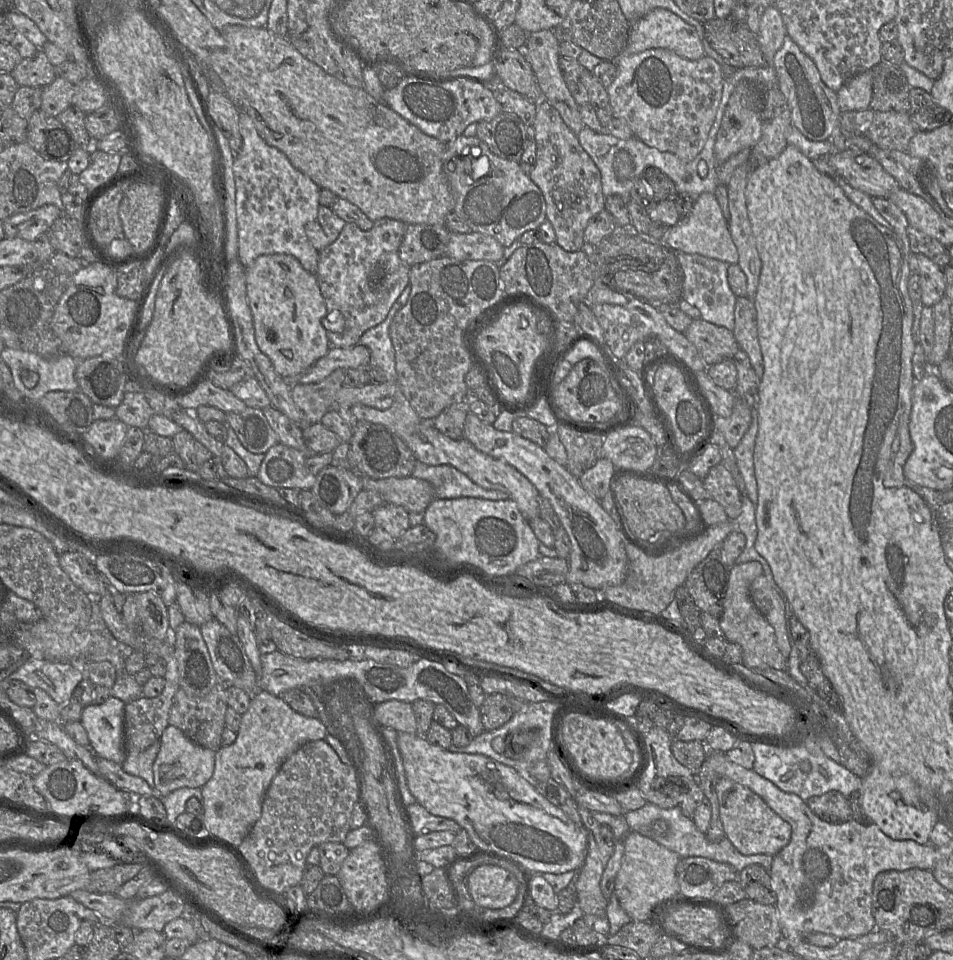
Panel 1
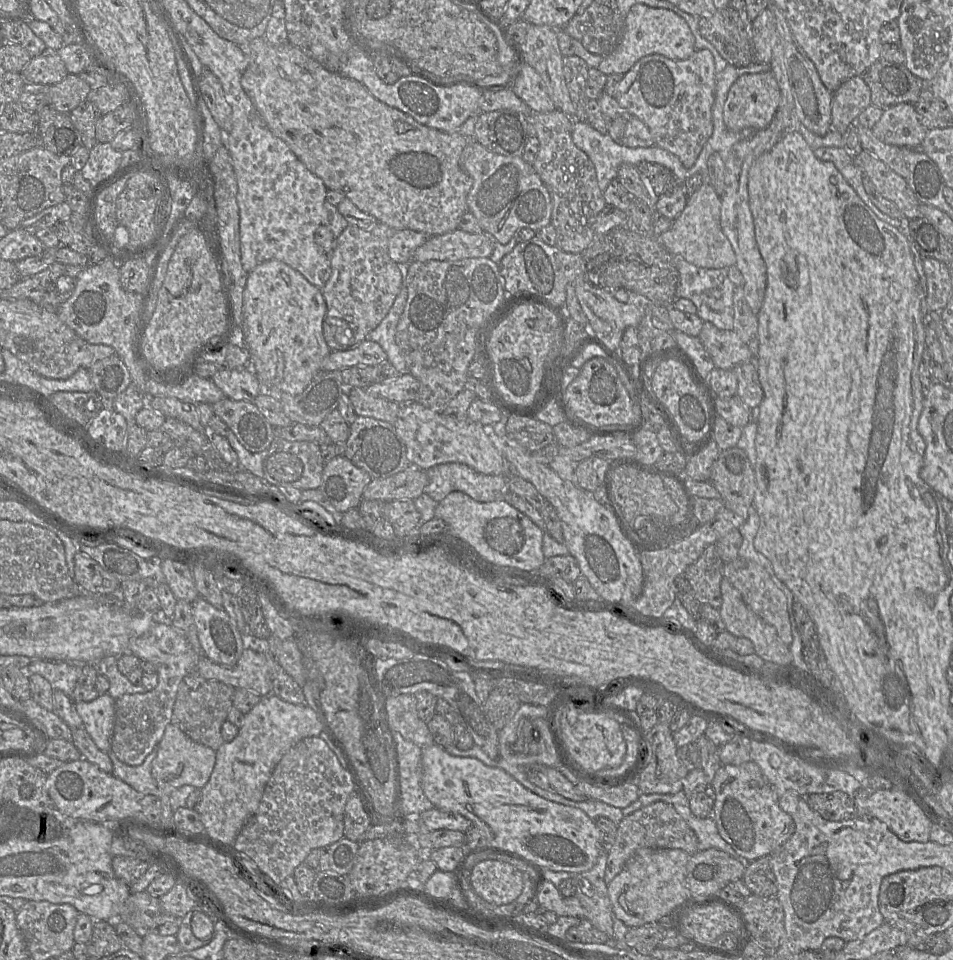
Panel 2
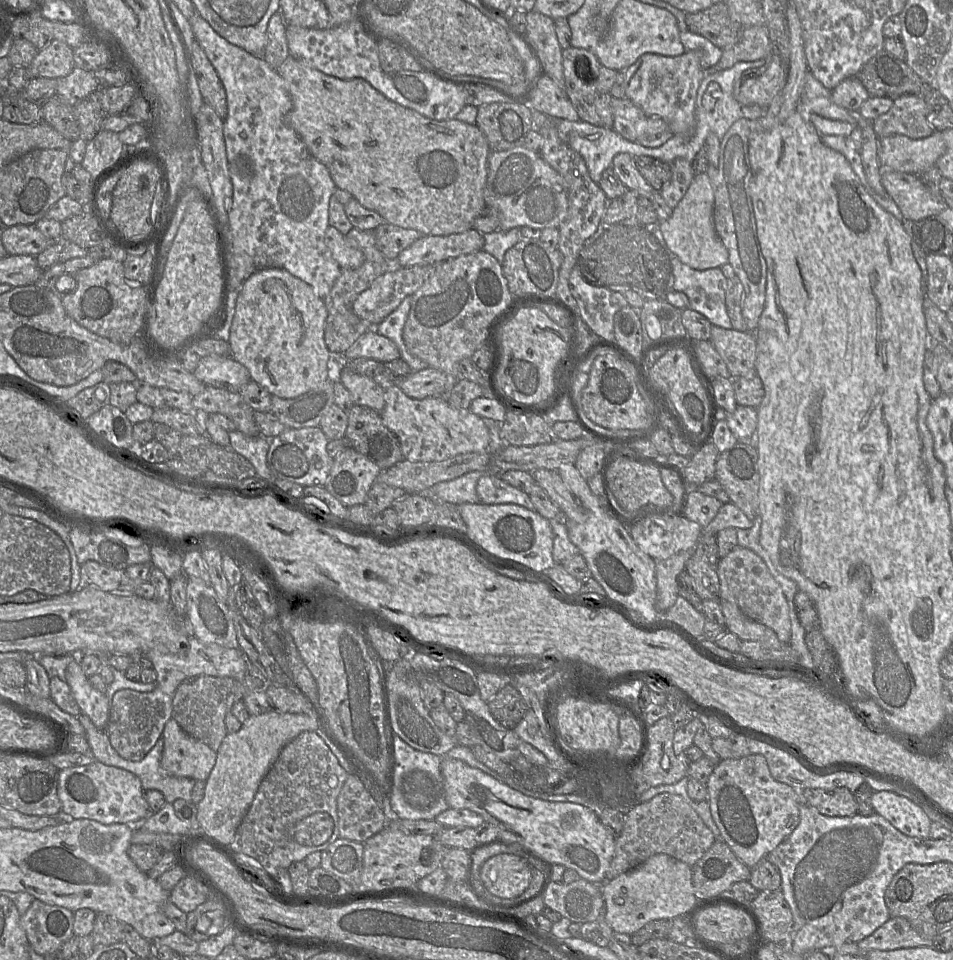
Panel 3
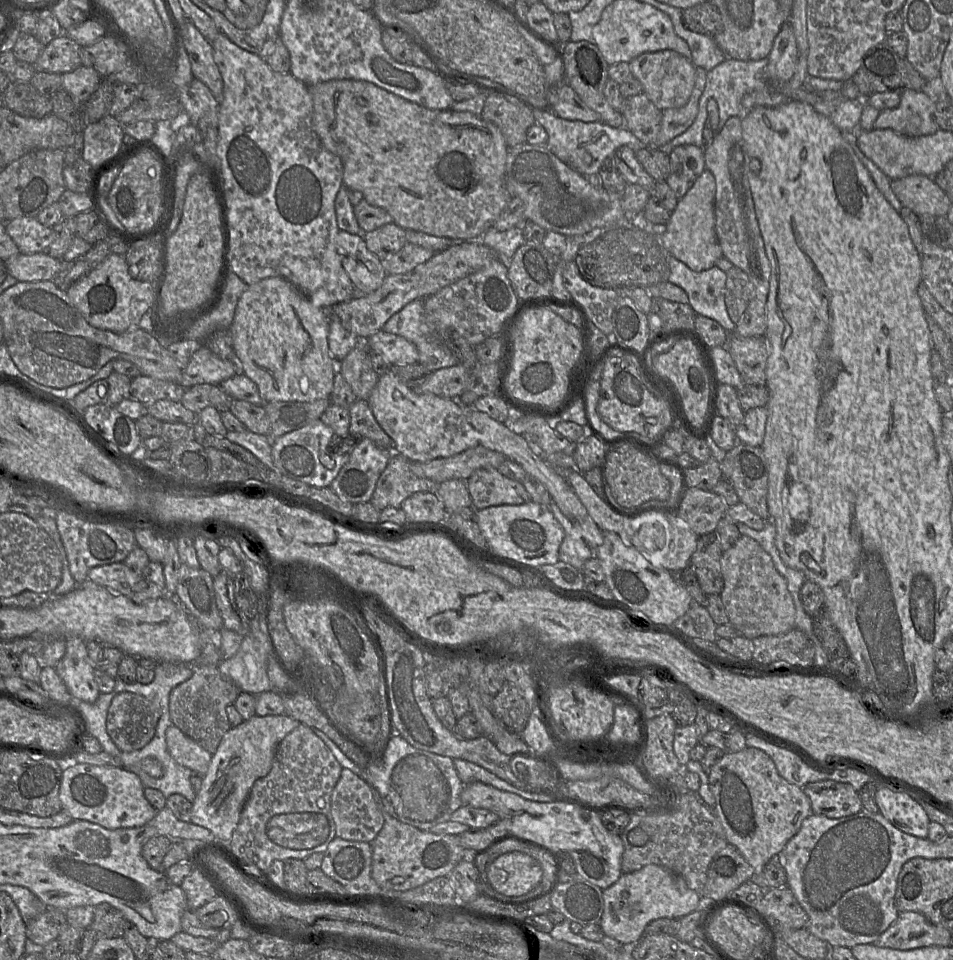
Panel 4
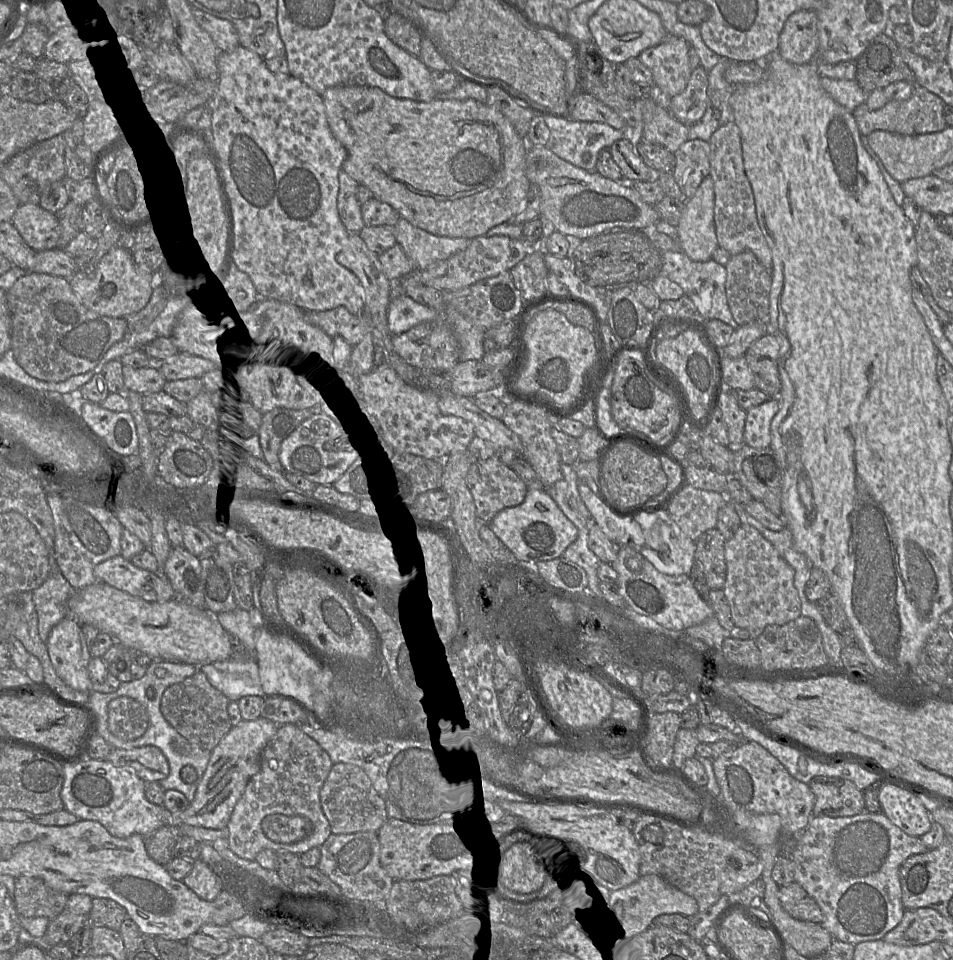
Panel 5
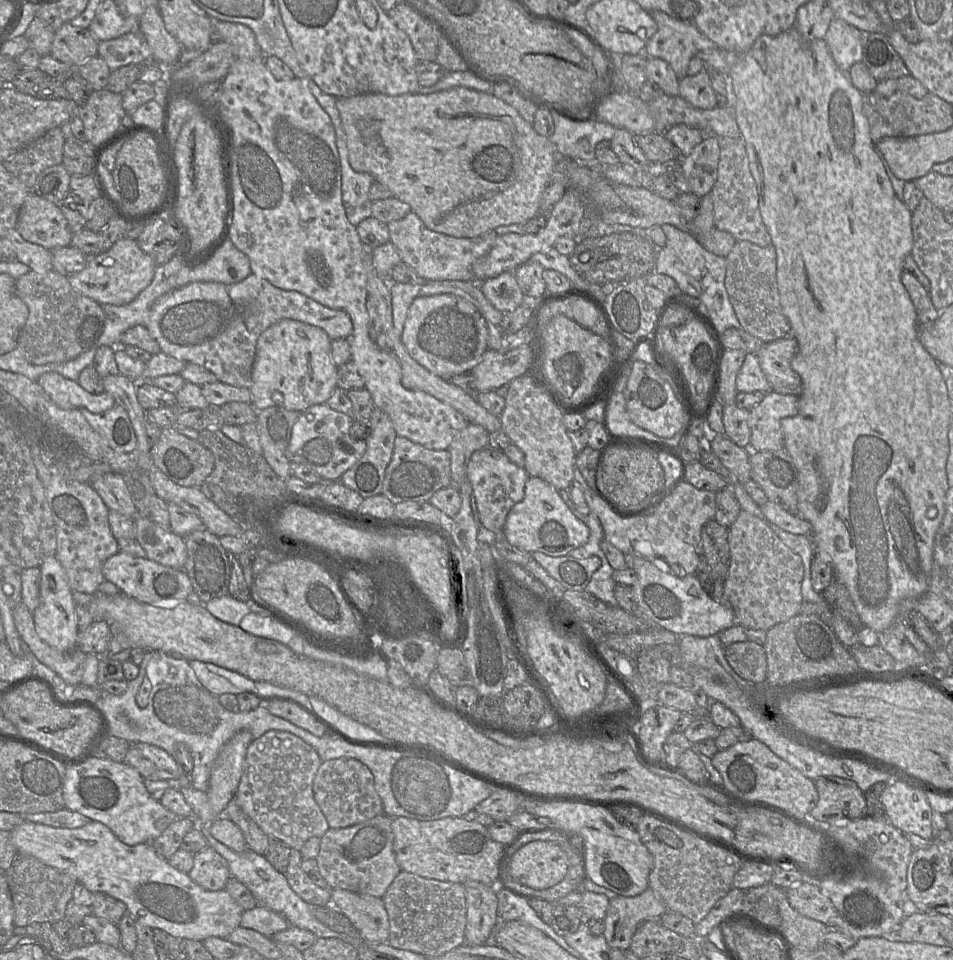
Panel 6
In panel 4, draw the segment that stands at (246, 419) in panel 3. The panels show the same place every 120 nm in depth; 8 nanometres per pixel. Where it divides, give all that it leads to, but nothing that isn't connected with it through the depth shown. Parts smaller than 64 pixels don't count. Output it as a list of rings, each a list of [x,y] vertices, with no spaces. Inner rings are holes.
[[[199,384],[186,389],[180,403],[198,414],[206,407],[214,407],[219,412],[229,411],[233,400],[219,385]]]

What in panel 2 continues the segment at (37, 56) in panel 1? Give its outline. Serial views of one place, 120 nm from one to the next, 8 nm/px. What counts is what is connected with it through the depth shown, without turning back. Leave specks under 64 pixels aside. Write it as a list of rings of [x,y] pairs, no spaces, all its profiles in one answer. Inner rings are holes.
[[[46,47],[41,54],[30,59],[20,74],[25,83],[53,85],[62,81],[68,72],[57,50]]]

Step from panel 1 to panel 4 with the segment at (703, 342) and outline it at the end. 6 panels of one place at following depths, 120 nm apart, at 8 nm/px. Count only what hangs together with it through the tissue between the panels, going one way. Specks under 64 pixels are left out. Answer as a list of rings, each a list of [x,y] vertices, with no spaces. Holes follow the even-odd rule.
[[[728,333],[726,348],[743,383],[766,386],[766,363],[771,352],[771,344],[765,335],[741,337]]]

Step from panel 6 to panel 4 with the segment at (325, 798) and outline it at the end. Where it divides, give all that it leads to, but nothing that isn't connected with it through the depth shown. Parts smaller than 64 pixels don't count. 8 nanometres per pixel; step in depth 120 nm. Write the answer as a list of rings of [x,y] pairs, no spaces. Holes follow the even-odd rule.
[[[343,768],[331,795],[331,814],[336,836],[350,841],[371,843],[384,826],[384,817],[372,793],[372,787],[360,776]]]

